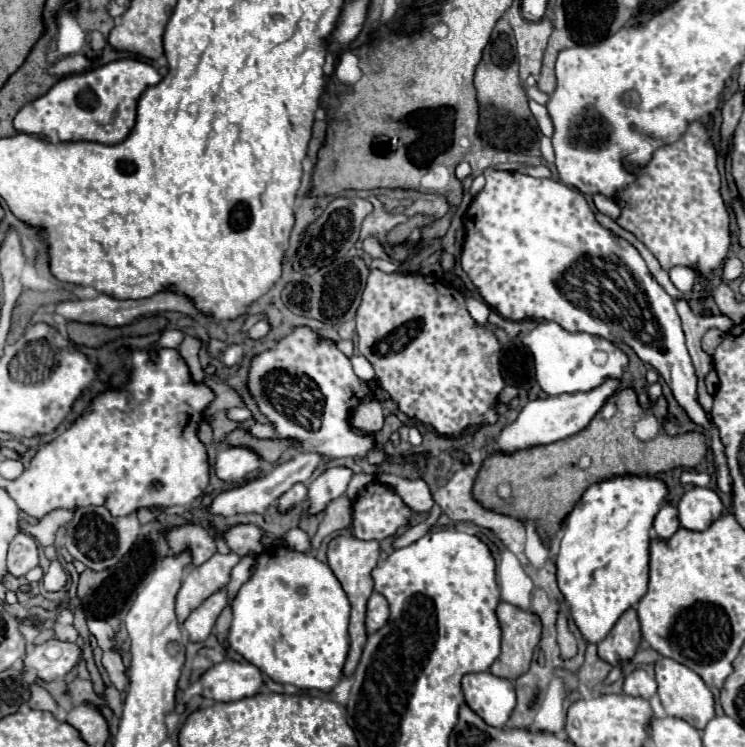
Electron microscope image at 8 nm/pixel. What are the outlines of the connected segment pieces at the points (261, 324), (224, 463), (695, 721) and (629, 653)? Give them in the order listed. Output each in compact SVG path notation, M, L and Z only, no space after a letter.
M259 320L249 332L247 332L247 338L265 338L267 334L271 332L271 324L267 320Z
M225 448L215 460L215 474L225 482L239 482L261 466L259 456L247 448Z
M659 658L655 662L655 680L657 680L657 694L661 698L661 704L669 716L681 718L689 722L693 728L703 730L709 718L715 716L715 702L711 690L705 686L699 674L695 674L691 668L675 662L673 658Z
M633 608L621 614L613 630L607 634L605 640L597 644L599 648L599 658L609 662L611 666L617 666L623 660L629 660L635 656L635 650L641 640L641 630L639 630L639 618Z

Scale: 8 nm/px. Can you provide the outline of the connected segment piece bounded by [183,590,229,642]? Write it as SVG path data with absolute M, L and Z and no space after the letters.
M217 590L197 610L193 610L193 614L189 614L189 618L183 624L183 628L189 632L189 638L193 642L203 642L211 634L219 614L227 604L229 604L227 590Z

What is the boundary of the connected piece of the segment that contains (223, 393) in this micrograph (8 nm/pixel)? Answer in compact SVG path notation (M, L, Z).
M205 378L203 384L207 384L213 390L213 396L215 396L213 402L205 408L203 418L209 418L215 412L221 412L221 410L227 410L227 408L233 408L233 406L243 406L239 394L233 392L227 384L217 384L217 380L213 380L213 378Z

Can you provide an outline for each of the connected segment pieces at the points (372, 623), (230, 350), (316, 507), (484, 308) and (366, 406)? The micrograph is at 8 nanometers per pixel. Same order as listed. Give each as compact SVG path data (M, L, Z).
M377 592L371 594L369 602L367 602L367 630L369 632L375 632L379 630L389 618L389 604L385 602L385 598Z
M229 344L227 350L223 352L223 364L225 366L235 366L243 356L243 346L241 344Z
M331 466L327 468L311 486L309 486L309 512L321 512L333 498L345 494L347 484L353 476L353 470L347 466Z
M467 298L467 310L469 310L469 314L471 314L471 318L477 322L477 326L481 326L481 328L487 328L487 324L489 324L489 314L491 314L490 306L487 306L485 302L481 302L481 300L477 300L477 298Z
M379 400L363 402L353 414L353 426L363 434L379 432L383 428L383 422L385 422L385 416Z

